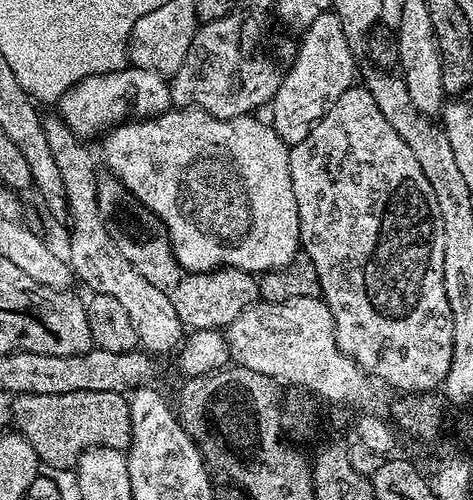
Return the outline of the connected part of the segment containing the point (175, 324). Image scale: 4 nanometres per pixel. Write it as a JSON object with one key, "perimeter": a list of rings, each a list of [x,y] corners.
{"perimeter":[[[59,117],[44,119],[46,141],[50,141],[50,153],[58,161],[62,172],[62,185],[66,185],[68,219],[72,223],[72,232],[68,235],[66,258],[72,268],[73,276],[80,279],[89,288],[89,292],[114,297],[122,304],[122,309],[130,313],[130,325],[134,325],[136,342],[145,352],[153,356],[168,355],[177,350],[186,338],[184,322],[174,313],[174,305],[166,298],[162,289],[150,285],[146,277],[125,257],[108,226],[100,214],[96,200],[96,180],[98,172],[92,164],[92,155],[88,152],[89,144],[76,136]]]}

